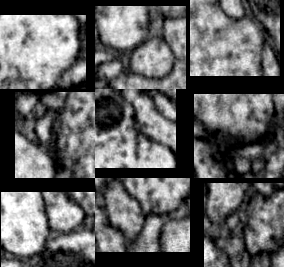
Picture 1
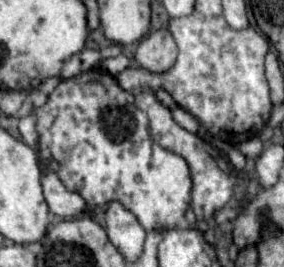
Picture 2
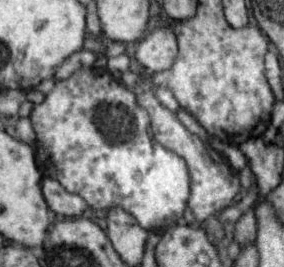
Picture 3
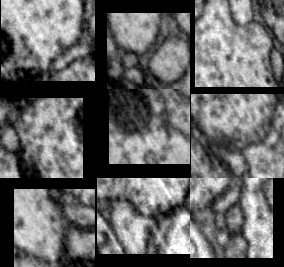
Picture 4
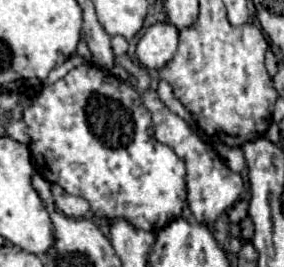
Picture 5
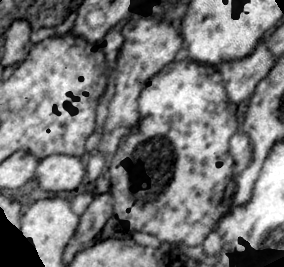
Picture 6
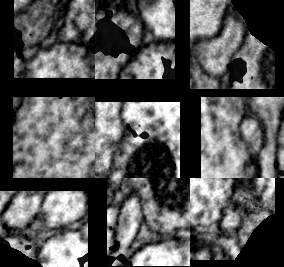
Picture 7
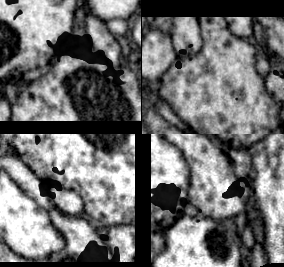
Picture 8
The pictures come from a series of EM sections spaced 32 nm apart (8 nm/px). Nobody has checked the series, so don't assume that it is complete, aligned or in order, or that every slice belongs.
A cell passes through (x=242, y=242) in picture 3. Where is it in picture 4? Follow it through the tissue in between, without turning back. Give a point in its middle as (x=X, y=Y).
(x=235, y=220)

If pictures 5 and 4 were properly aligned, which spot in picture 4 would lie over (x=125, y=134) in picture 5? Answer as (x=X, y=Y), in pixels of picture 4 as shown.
(x=139, y=119)

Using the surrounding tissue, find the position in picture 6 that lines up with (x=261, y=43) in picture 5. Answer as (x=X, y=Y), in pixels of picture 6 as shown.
(x=0, y=87)

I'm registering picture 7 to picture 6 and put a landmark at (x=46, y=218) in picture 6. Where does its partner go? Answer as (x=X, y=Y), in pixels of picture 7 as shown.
(x=62, y=251)

